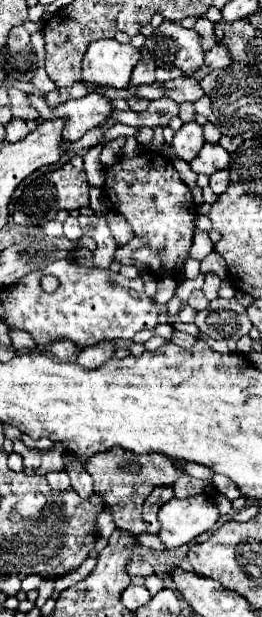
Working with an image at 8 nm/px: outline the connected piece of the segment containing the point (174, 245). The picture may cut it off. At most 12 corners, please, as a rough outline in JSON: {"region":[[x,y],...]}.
{"region":[[160,153],[106,169],[134,237],[114,260],[176,275],[196,205]]}

